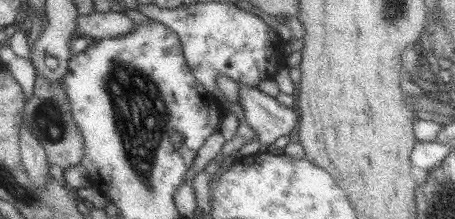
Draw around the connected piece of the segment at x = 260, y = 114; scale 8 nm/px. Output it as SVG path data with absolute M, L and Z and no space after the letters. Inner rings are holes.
M239 84L238 104L244 111L246 125L257 135L262 148L281 136L287 136L297 127L299 117L291 108L279 104L257 88Z

